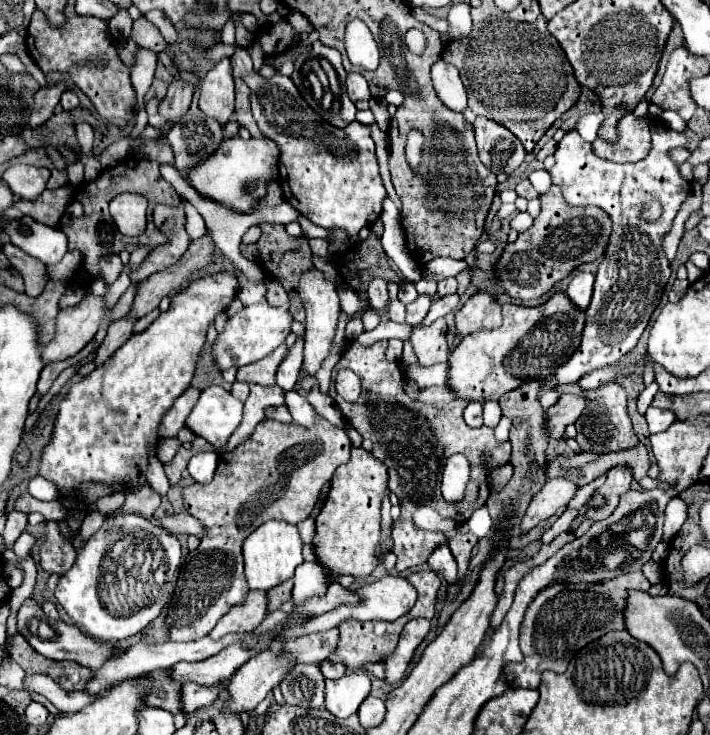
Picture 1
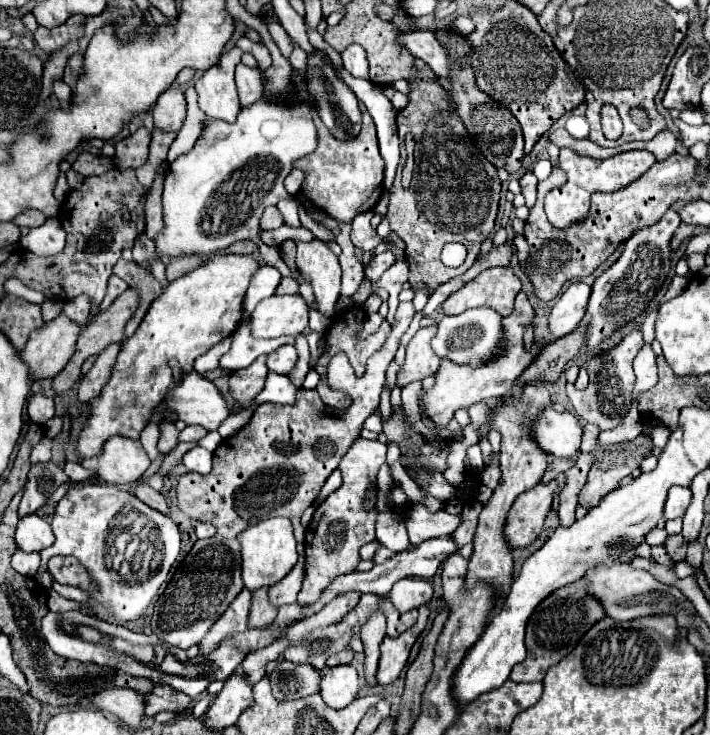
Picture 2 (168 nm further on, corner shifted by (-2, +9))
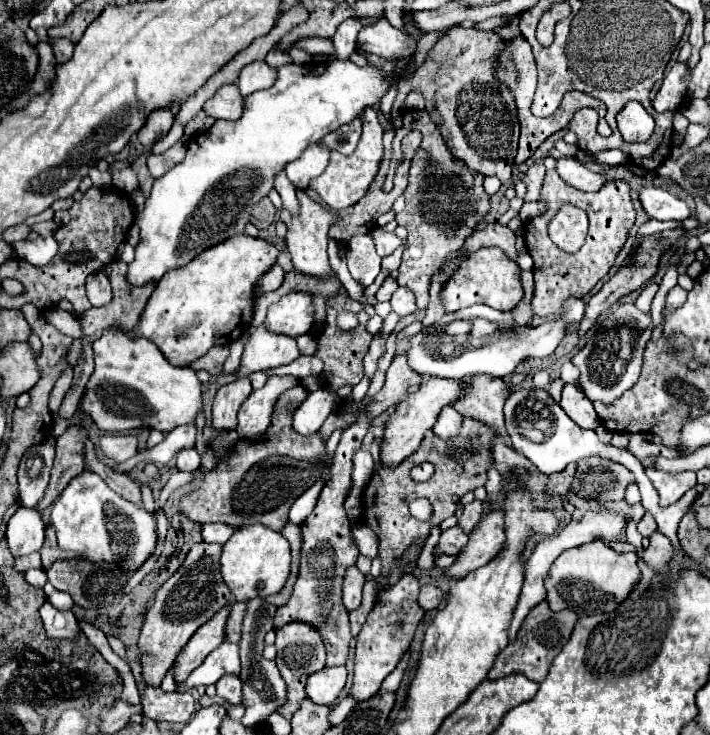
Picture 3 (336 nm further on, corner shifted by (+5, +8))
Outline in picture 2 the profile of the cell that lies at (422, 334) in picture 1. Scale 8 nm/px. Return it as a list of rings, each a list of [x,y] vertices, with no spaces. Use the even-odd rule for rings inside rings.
[[[425,327],[415,333],[415,337],[407,345],[407,355],[401,371],[397,373],[397,385],[405,387],[413,381],[421,381],[437,373],[441,359],[435,357],[431,349],[431,339],[437,327]]]

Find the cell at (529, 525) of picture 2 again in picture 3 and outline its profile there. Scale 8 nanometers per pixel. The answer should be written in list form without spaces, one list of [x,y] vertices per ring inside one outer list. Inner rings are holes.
[[[494,510],[470,532],[470,542],[460,550],[458,560],[448,568],[450,578],[462,578],[470,570],[480,568],[498,556],[506,544],[504,516],[504,510]]]

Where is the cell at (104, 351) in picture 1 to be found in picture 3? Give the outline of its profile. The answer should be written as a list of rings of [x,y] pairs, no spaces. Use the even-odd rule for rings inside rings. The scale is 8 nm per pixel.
[[[82,418],[80,424],[72,424],[72,426],[68,426],[66,432],[64,432],[62,436],[56,438],[56,456],[54,456],[52,478],[50,478],[48,488],[46,488],[46,496],[44,496],[42,502],[38,504],[38,510],[48,508],[48,506],[50,506],[50,504],[62,494],[62,490],[66,488],[66,484],[68,484],[74,476],[78,476],[78,474],[84,472],[84,444],[86,444],[86,438],[88,438],[86,428],[84,428],[84,420],[88,420],[88,418]]]

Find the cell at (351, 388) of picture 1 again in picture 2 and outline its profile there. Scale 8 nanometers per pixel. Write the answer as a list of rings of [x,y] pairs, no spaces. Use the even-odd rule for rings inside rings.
[[[399,303],[395,321],[391,323],[391,333],[387,335],[387,341],[383,343],[383,347],[369,359],[365,375],[355,377],[352,366],[349,365],[349,360],[343,352],[333,355],[333,359],[329,363],[327,379],[329,379],[331,389],[351,395],[353,403],[349,409],[335,411],[331,407],[325,407],[321,403],[317,391],[307,391],[307,389],[297,391],[297,401],[293,405],[263,403],[255,409],[247,427],[237,431],[233,437],[227,437],[225,441],[221,441],[221,445],[215,449],[213,469],[209,475],[191,473],[191,471],[181,475],[179,485],[177,485],[179,509],[183,509],[183,513],[187,513],[191,519],[207,521],[207,523],[215,525],[217,533],[215,533],[215,537],[201,539],[193,545],[193,549],[183,559],[183,563],[179,565],[179,569],[175,571],[173,579],[169,581],[167,589],[163,591],[163,595],[159,597],[159,601],[155,605],[155,611],[151,617],[151,629],[163,643],[167,643],[171,647],[179,647],[183,651],[197,645],[203,639],[203,635],[211,629],[211,625],[225,613],[225,609],[231,605],[231,601],[241,593],[241,589],[243,589],[243,585],[241,585],[241,553],[239,553],[237,535],[241,531],[245,531],[249,525],[263,521],[267,517],[277,517],[277,515],[287,517],[293,523],[293,533],[295,533],[297,545],[299,545],[299,549],[303,549],[305,531],[303,531],[299,519],[301,519],[303,511],[315,501],[315,497],[319,495],[327,477],[337,469],[337,465],[339,465],[341,457],[347,453],[349,445],[361,433],[363,421],[373,411],[377,411],[379,397],[381,397],[383,383],[385,383],[385,371],[387,371],[389,363],[393,361],[399,341],[401,341],[401,335],[407,331],[413,315],[415,315],[413,303]]]

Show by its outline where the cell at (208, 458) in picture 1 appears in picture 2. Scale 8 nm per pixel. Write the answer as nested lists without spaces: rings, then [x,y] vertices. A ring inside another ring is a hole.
[[[193,447],[183,455],[183,465],[187,467],[187,471],[197,471],[197,473],[205,475],[211,469],[211,459],[213,459],[211,451],[207,451],[203,447]]]

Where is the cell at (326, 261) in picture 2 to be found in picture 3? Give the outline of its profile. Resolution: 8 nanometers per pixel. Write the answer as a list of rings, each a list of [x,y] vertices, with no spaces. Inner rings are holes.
[[[298,190],[298,200],[300,200],[300,214],[292,216],[288,210],[280,212],[280,220],[288,226],[288,234],[286,234],[286,248],[292,256],[292,264],[298,272],[318,278],[318,280],[328,280],[332,278],[332,270],[328,264],[328,254],[326,254],[326,246],[328,246],[328,228],[330,224],[336,220],[336,212],[324,210],[320,204],[316,204],[314,200],[310,200],[304,190]]]

